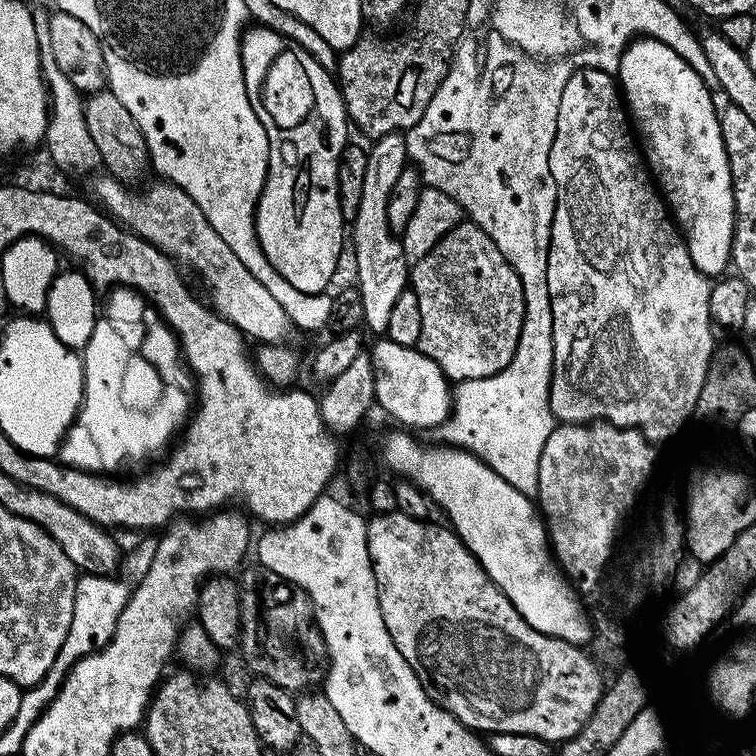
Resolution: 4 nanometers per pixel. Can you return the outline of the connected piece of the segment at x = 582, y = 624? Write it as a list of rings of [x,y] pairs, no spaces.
[[[404,430],[396,431],[400,432],[390,433],[380,448],[380,456],[384,459],[385,466],[390,471],[397,472],[397,477],[411,481],[413,486],[419,488],[441,513],[445,512],[448,515],[447,523],[452,531],[467,546],[468,552],[474,554],[474,558],[480,563],[484,573],[498,586],[502,594],[506,594],[514,610],[522,614],[522,618],[531,628],[550,638],[558,638],[562,642],[584,646],[584,643],[594,636],[593,621],[589,613],[582,610],[581,601],[564,573],[559,567],[554,566],[553,557],[550,555],[546,524],[538,515],[533,501],[521,494],[514,486],[510,486],[506,478],[494,474],[490,466],[486,466],[478,457],[471,456],[463,448],[451,446],[427,448],[426,445],[419,444],[412,437],[415,435]]]

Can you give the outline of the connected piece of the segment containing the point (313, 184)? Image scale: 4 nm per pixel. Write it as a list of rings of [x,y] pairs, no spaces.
[[[249,27],[240,37],[240,57],[242,58],[242,74],[246,82],[246,94],[250,98],[250,106],[254,110],[254,114],[258,114],[258,122],[262,122],[262,126],[266,130],[266,138],[270,142],[266,182],[260,195],[260,201],[256,204],[256,237],[270,262],[270,266],[274,266],[274,270],[278,270],[278,274],[282,274],[282,278],[286,278],[286,282],[290,282],[290,286],[294,286],[294,290],[298,290],[302,294],[319,296],[327,289],[324,287],[331,282],[332,275],[336,272],[340,251],[343,248],[345,251],[346,248],[346,221],[338,206],[338,162],[345,144],[349,143],[350,140],[350,136],[348,136],[350,121],[347,112],[344,111],[344,97],[340,94],[333,73],[327,72],[309,52],[302,50],[302,46],[298,46],[290,38],[286,38],[269,28]]]

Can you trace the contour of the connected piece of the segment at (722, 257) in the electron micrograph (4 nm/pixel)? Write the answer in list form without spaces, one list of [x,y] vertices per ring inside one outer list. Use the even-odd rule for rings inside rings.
[[[653,36],[633,39],[624,49],[618,87],[642,141],[651,175],[658,181],[659,191],[688,245],[694,266],[698,266],[703,276],[719,277],[732,258],[736,207],[730,162],[722,142],[718,104],[712,101],[713,93],[694,74],[686,58]]]

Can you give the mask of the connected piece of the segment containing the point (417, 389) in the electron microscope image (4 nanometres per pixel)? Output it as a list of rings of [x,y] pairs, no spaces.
[[[387,338],[377,340],[380,341],[370,348],[376,391],[375,403],[379,406],[381,404],[400,423],[397,425],[408,430],[430,430],[447,420],[452,410],[452,392],[450,381],[438,366],[438,362],[426,358],[426,354],[422,354],[419,347],[398,346],[398,342]]]

